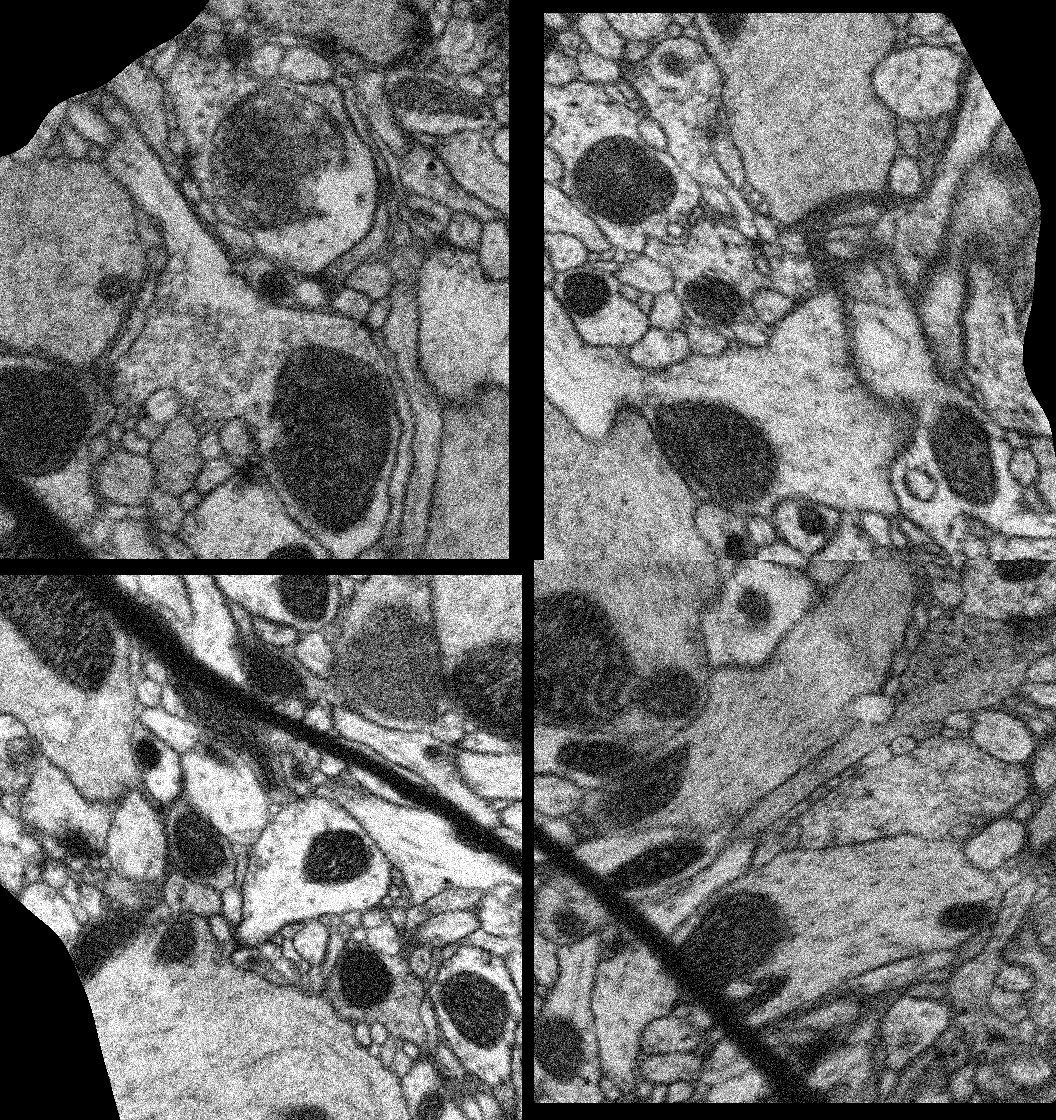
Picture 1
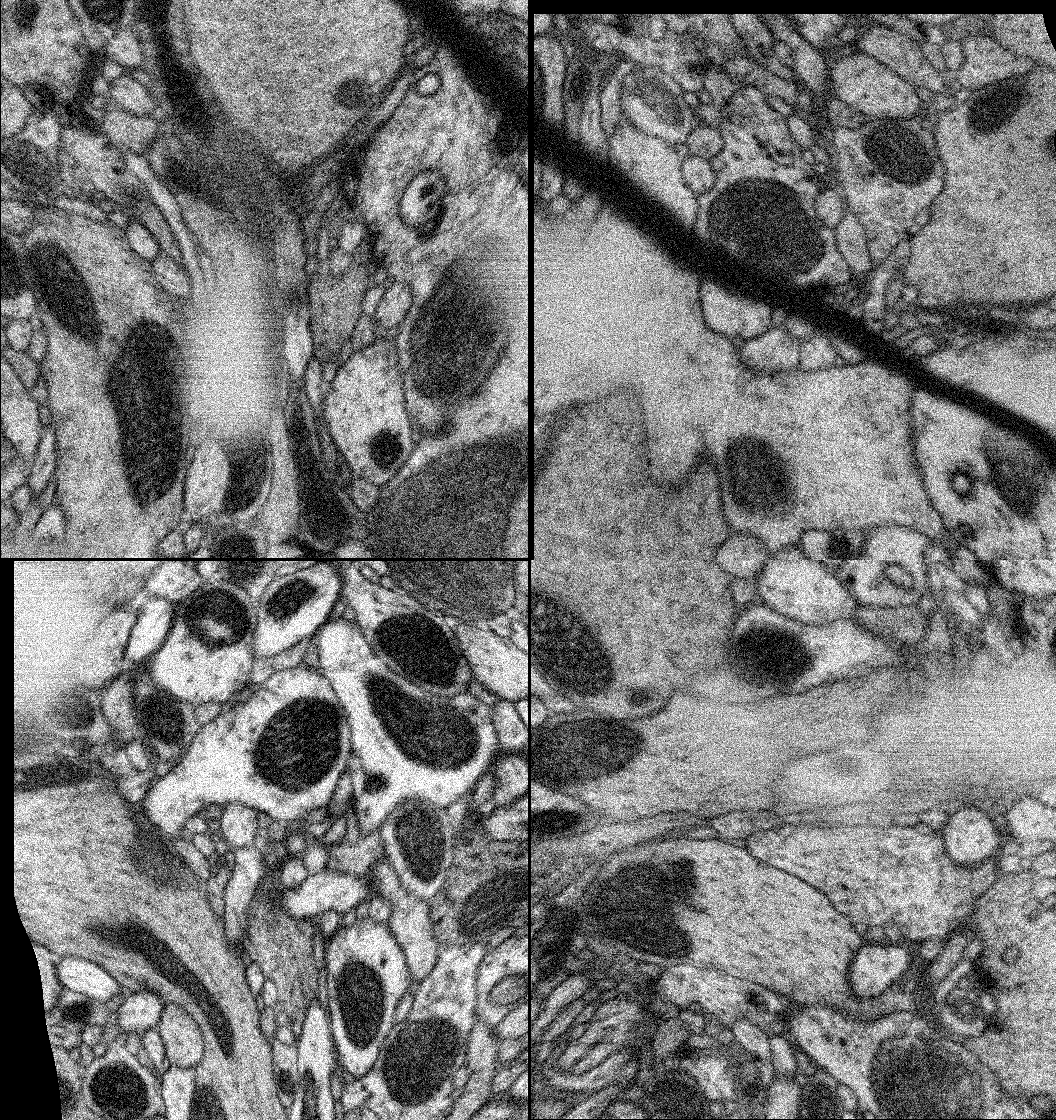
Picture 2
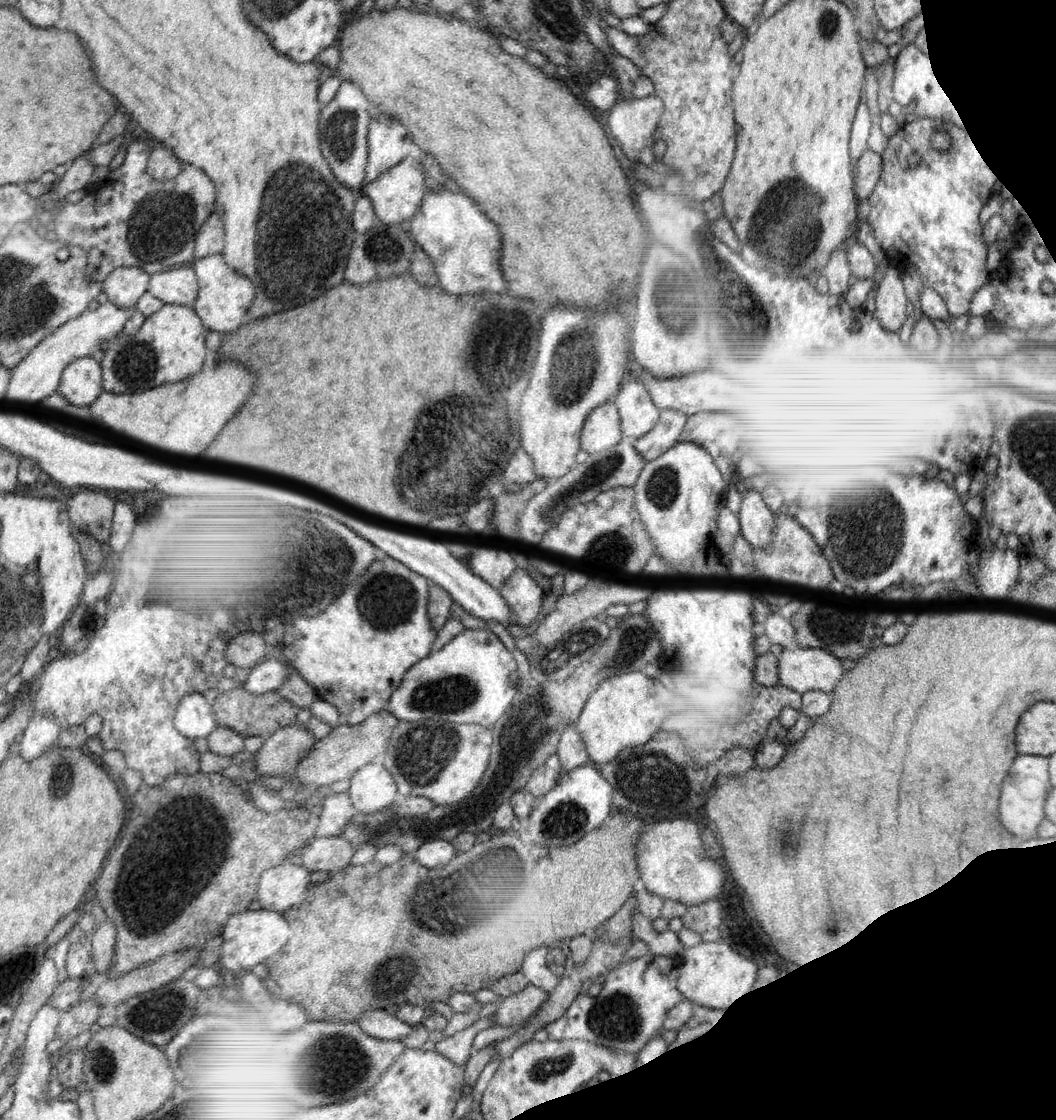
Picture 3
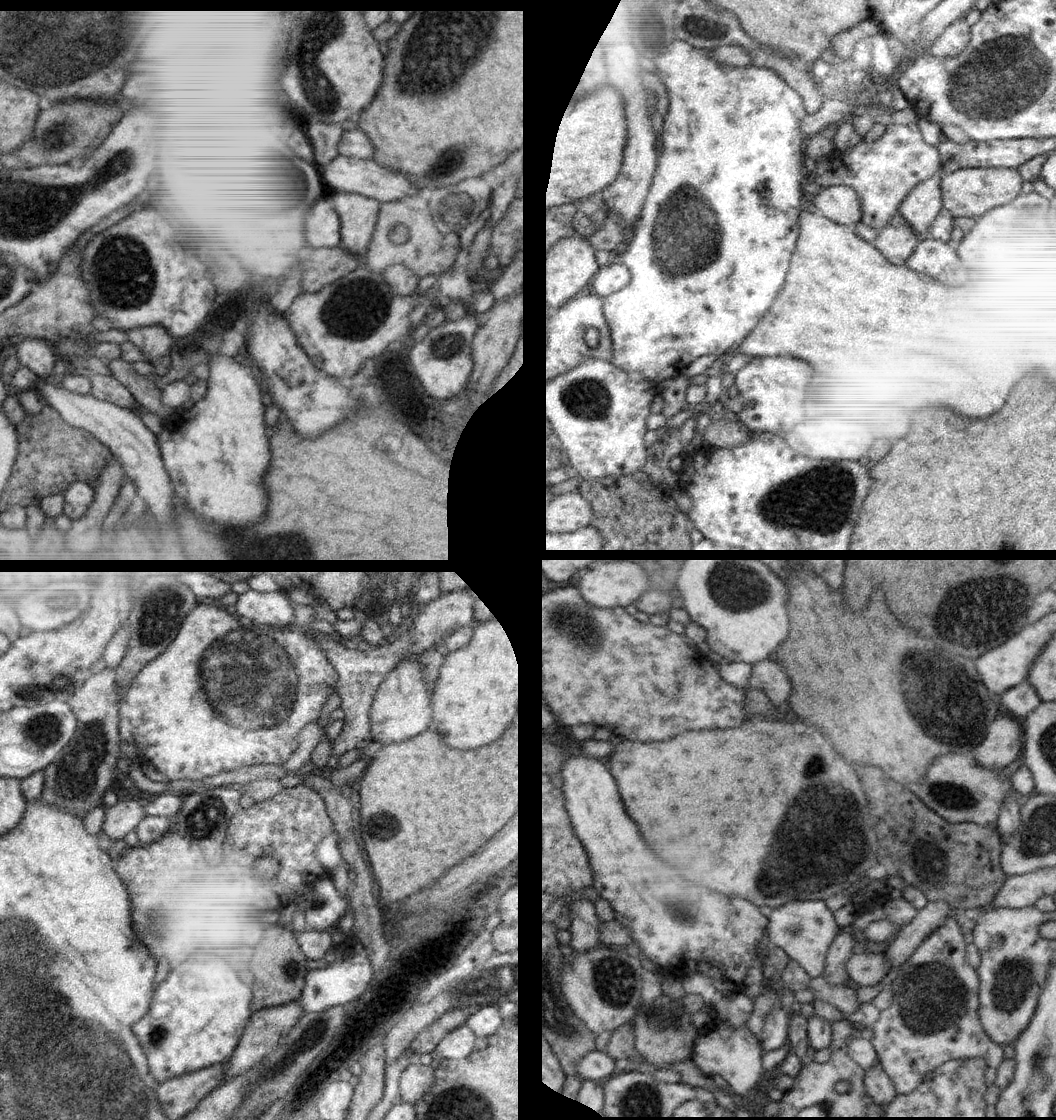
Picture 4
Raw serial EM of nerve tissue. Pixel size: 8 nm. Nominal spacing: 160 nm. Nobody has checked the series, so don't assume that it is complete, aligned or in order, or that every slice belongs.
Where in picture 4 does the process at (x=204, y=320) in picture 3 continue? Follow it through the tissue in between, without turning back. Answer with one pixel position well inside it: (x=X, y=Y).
(x=938, y=260)

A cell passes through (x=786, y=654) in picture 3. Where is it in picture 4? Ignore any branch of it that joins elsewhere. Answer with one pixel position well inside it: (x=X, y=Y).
(x=154, y=341)

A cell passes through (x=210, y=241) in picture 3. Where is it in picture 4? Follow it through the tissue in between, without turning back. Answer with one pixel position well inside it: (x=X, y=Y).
(x=897, y=243)

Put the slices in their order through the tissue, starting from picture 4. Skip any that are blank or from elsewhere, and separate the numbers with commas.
4, 2, 1, 3

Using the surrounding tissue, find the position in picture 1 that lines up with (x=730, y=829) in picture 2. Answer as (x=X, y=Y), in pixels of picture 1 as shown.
(x=780, y=824)

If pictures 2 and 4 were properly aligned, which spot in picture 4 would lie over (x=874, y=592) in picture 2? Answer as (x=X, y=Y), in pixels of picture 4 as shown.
(x=771, y=429)

